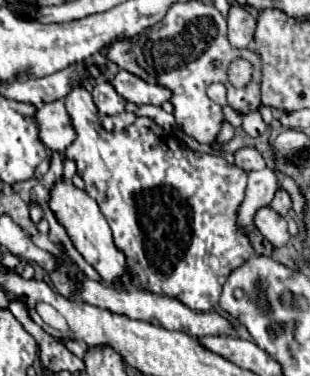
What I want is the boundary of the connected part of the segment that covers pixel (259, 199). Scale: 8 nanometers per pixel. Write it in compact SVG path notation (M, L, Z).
M270 168L258 170L258 172L248 172L248 188L244 202L238 208L238 228L250 236L254 230L254 216L260 208L268 206L278 190L278 180L276 172Z

